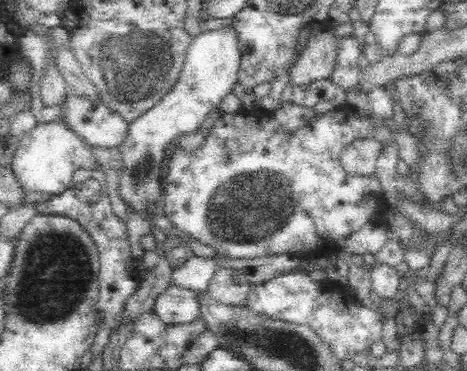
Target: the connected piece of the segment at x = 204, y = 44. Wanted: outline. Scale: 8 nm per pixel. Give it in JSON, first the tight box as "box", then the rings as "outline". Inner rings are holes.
{"box":[115,25,240,246],"outline":[[[231,25],[216,30],[204,29],[191,42],[176,84],[160,102],[153,104],[154,106],[142,116],[128,123],[126,136],[115,146],[115,150],[120,154],[116,194],[131,214],[139,214],[151,222],[149,234],[152,234],[161,246],[164,246],[168,235],[154,223],[154,216],[150,214],[154,214],[154,210],[160,206],[162,196],[165,196],[164,178],[170,152],[177,145],[180,136],[198,133],[208,114],[219,109],[222,100],[238,82],[240,53],[237,36]]]}

